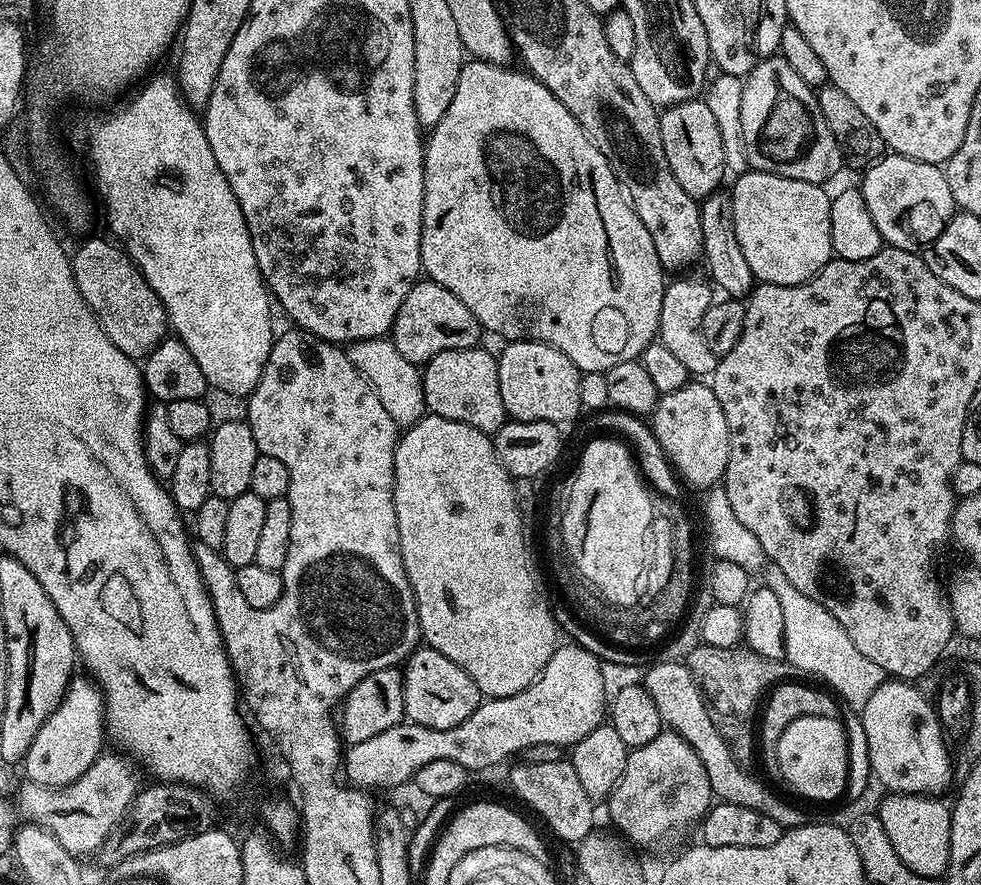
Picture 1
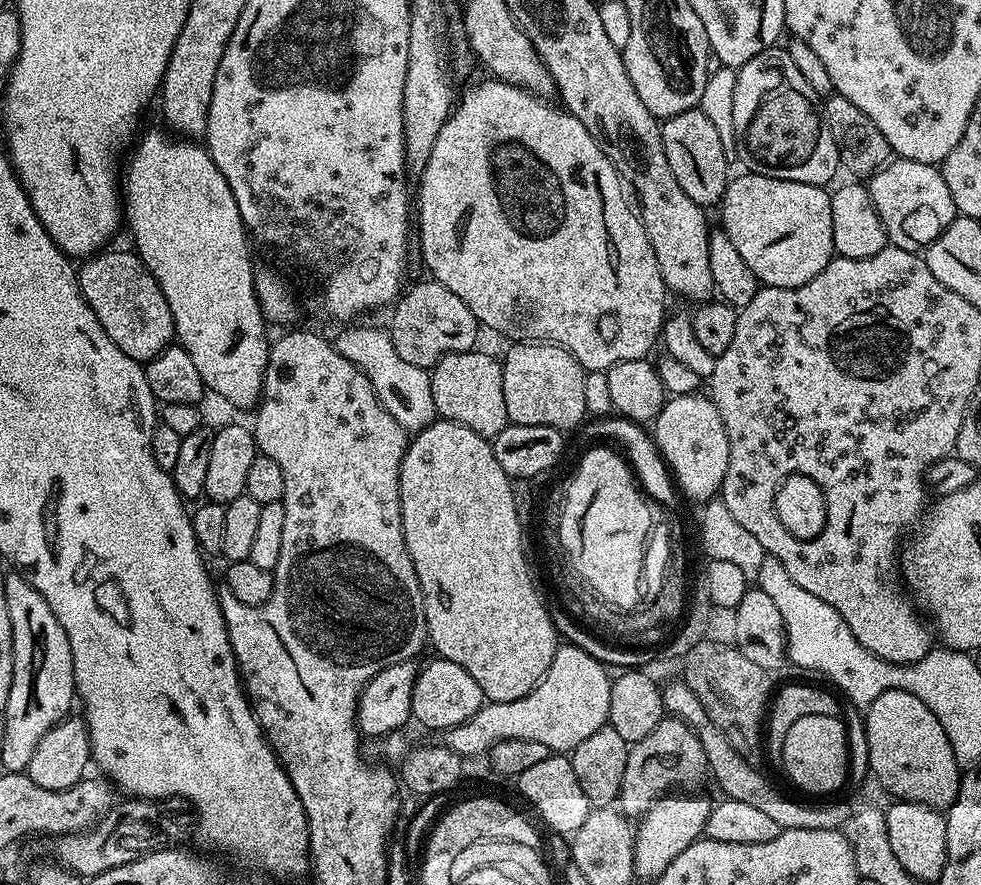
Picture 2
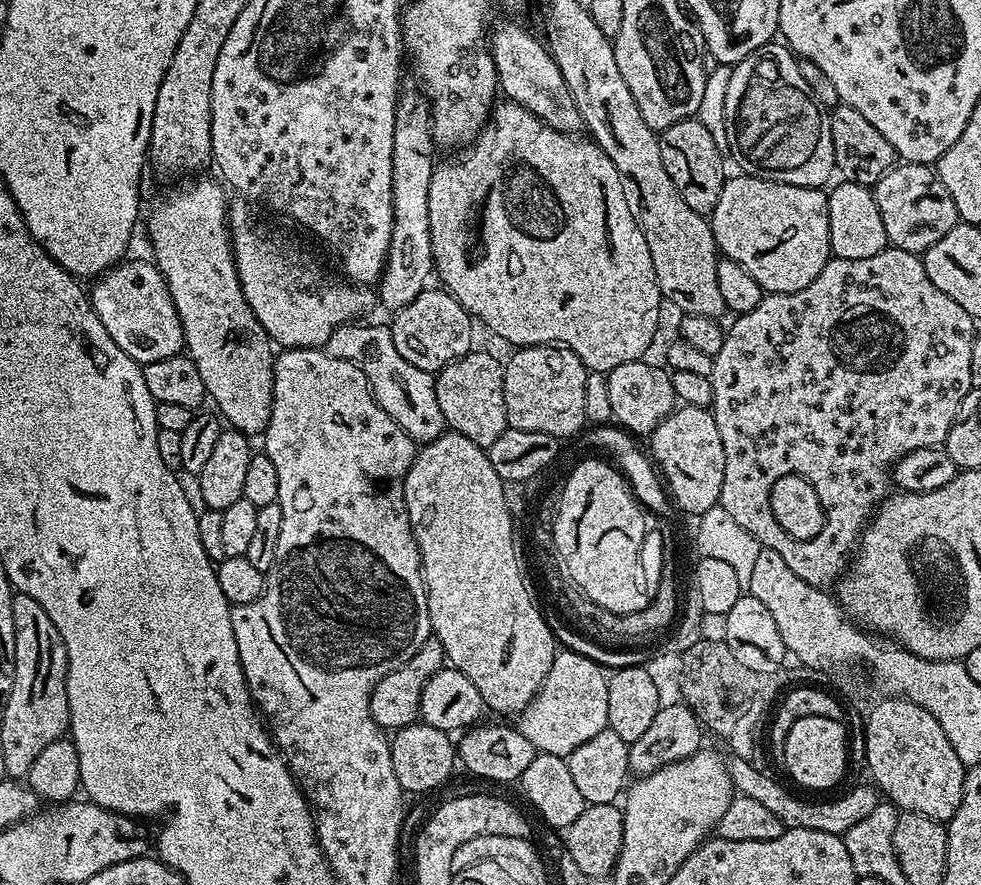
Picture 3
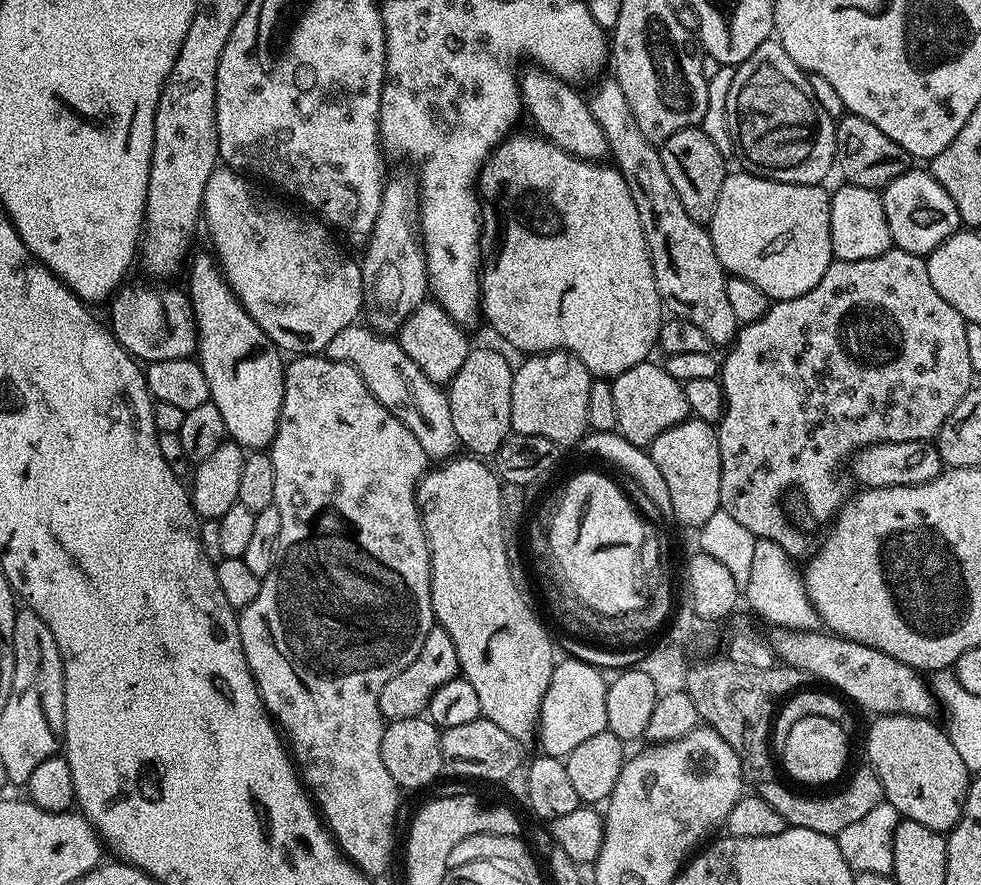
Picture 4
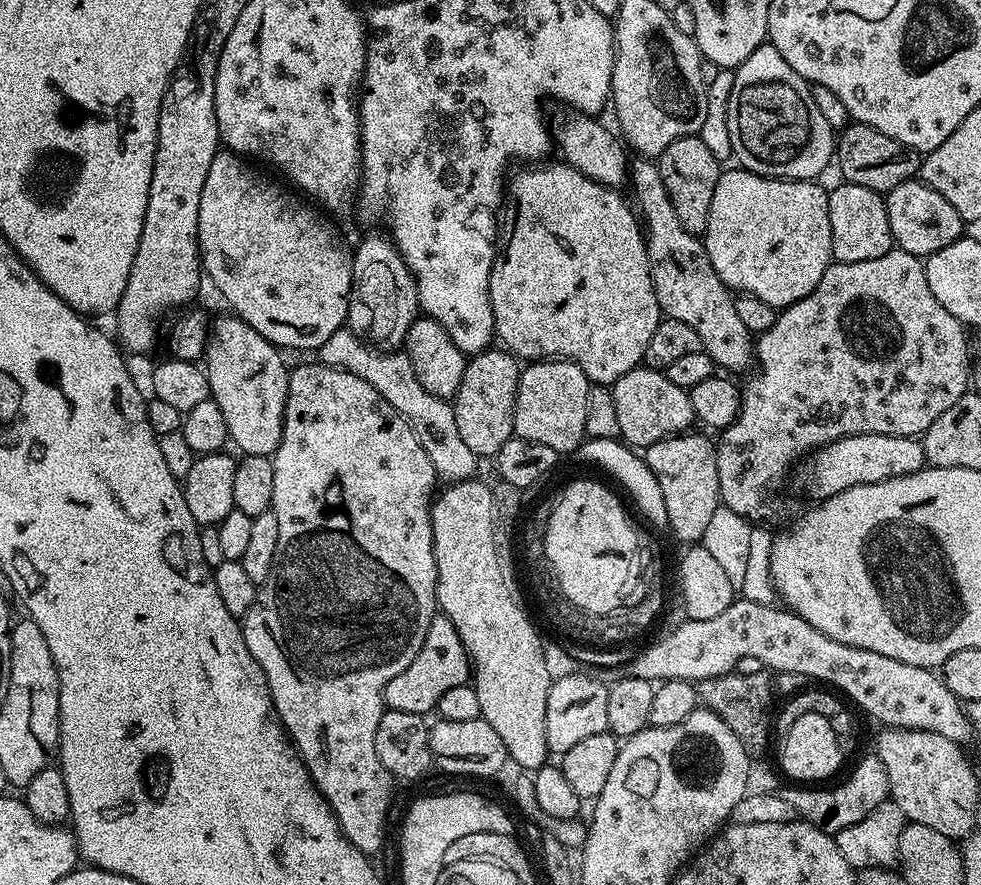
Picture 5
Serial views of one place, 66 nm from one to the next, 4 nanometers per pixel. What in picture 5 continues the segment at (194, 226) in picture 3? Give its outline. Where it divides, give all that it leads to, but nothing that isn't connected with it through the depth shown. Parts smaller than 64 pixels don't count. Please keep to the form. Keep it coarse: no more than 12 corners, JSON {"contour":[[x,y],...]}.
{"contour":[[235,314],[211,321],[210,398],[244,456],[273,457],[289,365]]}

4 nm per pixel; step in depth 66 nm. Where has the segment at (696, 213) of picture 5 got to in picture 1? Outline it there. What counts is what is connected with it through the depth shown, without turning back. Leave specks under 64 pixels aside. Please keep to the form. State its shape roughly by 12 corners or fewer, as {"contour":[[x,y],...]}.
{"contour":[[707,99],[669,104],[662,150],[678,186],[705,198],[726,176]]}

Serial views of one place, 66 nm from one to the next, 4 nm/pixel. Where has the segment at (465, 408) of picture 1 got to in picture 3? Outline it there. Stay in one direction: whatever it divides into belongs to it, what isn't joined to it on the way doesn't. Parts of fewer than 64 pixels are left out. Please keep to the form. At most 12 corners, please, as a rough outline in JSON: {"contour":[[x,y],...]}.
{"contour":[[473,350],[435,373],[451,431],[487,450],[508,426],[504,364]]}

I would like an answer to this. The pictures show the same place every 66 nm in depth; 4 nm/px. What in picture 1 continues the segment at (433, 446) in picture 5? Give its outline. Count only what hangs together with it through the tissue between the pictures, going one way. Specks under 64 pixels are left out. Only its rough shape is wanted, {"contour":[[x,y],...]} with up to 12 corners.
{"contour":[[391,338],[347,345],[397,426],[426,414],[421,369]]}

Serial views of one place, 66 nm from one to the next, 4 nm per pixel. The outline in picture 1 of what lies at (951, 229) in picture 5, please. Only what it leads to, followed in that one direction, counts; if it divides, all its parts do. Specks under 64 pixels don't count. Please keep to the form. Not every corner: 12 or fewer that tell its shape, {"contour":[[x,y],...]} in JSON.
{"contour":[[895,154],[859,189],[885,245],[916,252],[957,211],[945,169]]}

